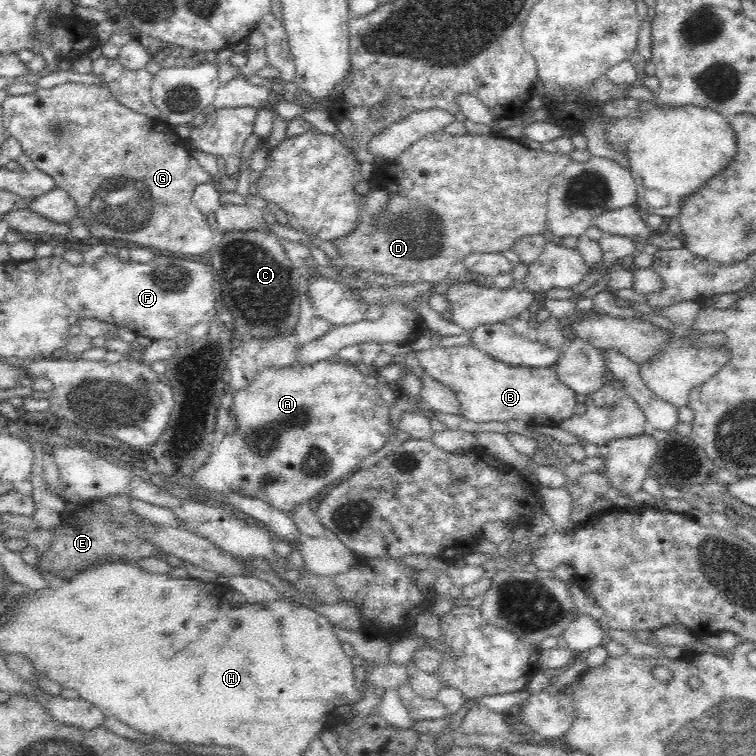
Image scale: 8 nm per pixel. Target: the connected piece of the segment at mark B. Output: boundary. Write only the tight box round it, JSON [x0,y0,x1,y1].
[418,346,577,424]

